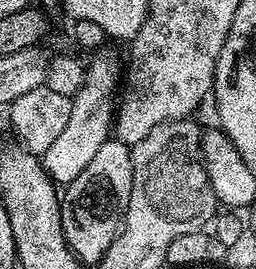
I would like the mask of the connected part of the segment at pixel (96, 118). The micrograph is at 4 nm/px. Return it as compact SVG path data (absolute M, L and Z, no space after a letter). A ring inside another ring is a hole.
M101 54L99 57L101 59L96 59L91 64L90 62L87 64L86 70L84 72L84 84L82 85L82 89L75 95L72 99L72 116L70 117L70 125L66 125L66 129L62 129L62 137L57 137L54 140L54 145L50 145L50 149L47 151L45 155L42 156L42 162L44 165L44 170L48 172L50 178L52 178L53 183L57 185L67 185L74 181L74 177L78 177L78 173L82 173L82 169L86 169L86 165L90 165L90 161L94 161L94 153L98 153L98 149L102 149L102 145L105 141L113 134L114 131L114 99L112 103L112 94L116 91L116 82L121 82L122 79L122 63L119 63L116 59L111 59L110 56Z

